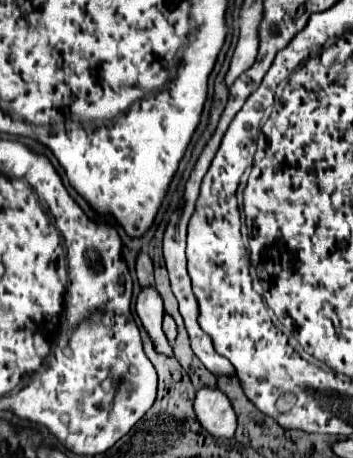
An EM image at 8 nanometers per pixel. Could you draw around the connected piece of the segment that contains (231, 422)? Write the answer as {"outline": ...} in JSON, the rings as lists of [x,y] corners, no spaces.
{"outline":[[[201,388],[195,392],[193,410],[199,424],[219,438],[233,438],[237,428],[237,416],[231,408],[231,402],[219,388]]]}

